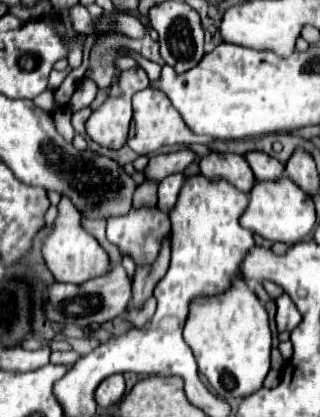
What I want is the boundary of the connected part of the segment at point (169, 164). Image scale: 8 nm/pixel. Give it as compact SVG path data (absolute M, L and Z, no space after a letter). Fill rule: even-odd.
M181 149L175 153L163 153L163 155L151 155L147 167L143 169L145 179L159 183L167 175L171 175L175 171L183 171L193 161L193 157L195 157L195 153L189 149Z

